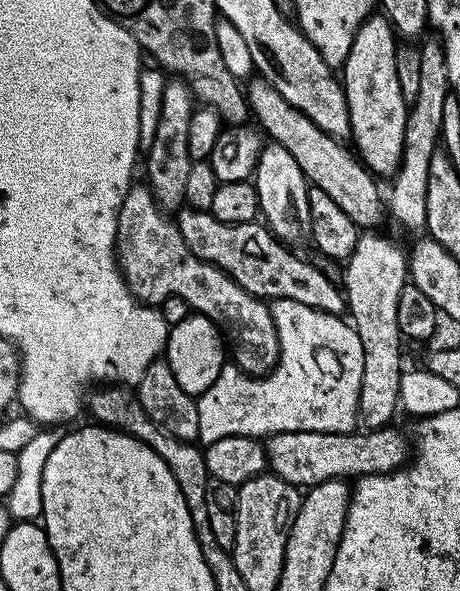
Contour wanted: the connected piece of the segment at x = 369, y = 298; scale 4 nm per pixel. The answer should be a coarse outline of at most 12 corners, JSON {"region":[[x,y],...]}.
{"region":[[364,232],[342,293],[362,340],[358,418],[387,427],[400,401],[406,250]]}

